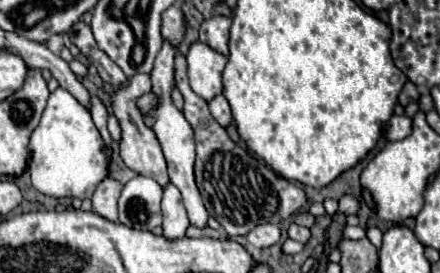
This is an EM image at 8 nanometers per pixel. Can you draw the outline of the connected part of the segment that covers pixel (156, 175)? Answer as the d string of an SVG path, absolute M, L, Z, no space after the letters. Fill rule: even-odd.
M136 74L130 78L128 86L122 86L118 92L112 94L112 104L114 104L114 114L116 118L120 120L120 126L122 126L122 140L120 140L120 156L124 160L124 164L142 174L142 176L150 176L154 178L162 188L166 188L170 184L170 178L168 178L168 172L166 172L166 160L164 160L164 154L162 154L162 148L160 148L160 142L156 138L156 134L144 124L142 120L142 112L136 108L136 100L150 92L152 90L152 80L150 80L150 74Z

